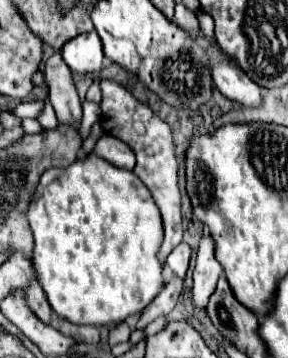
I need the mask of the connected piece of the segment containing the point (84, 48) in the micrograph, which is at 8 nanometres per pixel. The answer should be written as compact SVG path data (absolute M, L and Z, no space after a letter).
M95 31L67 41L61 49L61 55L73 73L95 73L103 67L103 47Z

